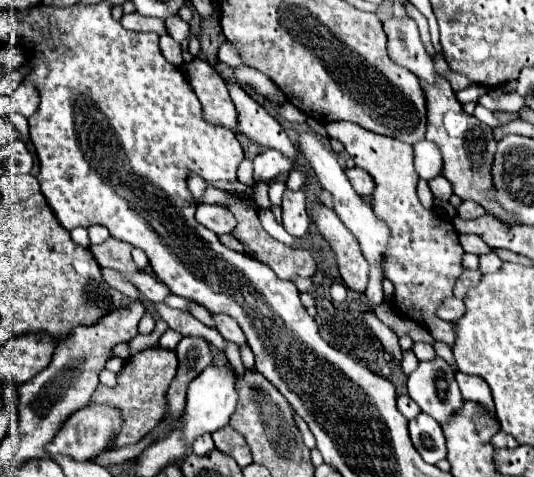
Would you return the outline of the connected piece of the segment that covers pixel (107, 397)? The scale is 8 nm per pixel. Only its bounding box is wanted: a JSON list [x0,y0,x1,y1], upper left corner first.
[91,348,177,448]

